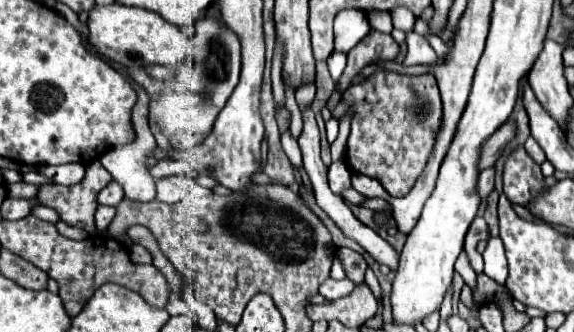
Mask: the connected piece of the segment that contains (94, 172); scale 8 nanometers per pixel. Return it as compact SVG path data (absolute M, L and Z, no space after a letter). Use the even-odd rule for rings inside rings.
M99 159L87 165L85 177L81 183L65 187L65 185L39 185L37 201L45 207L51 207L59 213L59 219L67 225L77 225L89 233L95 233L95 209L99 191L111 181L111 173L99 163Z

